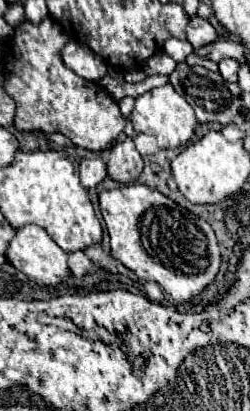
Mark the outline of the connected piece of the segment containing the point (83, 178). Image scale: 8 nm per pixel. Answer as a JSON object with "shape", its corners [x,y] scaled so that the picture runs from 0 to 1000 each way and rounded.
{"shape":[[[408,384],[320,394],[320,443],[336,457],[384,457],[424,433],[424,399]]]}

